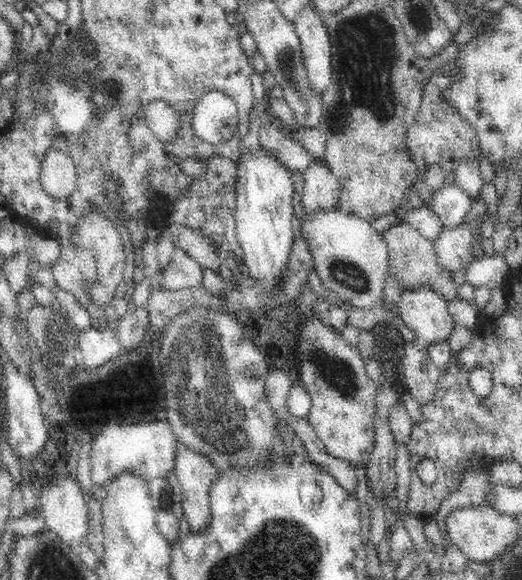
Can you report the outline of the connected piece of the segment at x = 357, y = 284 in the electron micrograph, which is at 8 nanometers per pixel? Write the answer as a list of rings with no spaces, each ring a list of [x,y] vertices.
[[[336,209],[323,210],[298,221],[302,238],[311,239],[313,243],[313,257],[322,285],[336,293],[347,307],[359,310],[379,306],[389,277],[390,255],[383,235],[372,227],[372,223],[356,214],[346,214]]]

